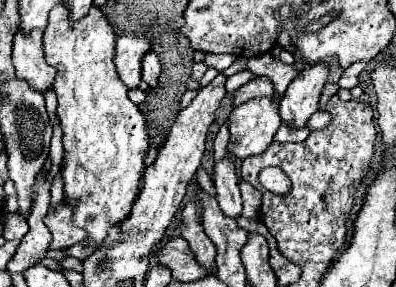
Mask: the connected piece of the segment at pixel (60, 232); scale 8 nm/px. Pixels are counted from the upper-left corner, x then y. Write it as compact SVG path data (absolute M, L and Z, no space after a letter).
M60 202L60 206L56 208L56 212L48 218L46 216L46 226L52 234L52 242L50 242L50 250L60 250L60 248L68 248L72 244L78 244L80 240L84 240L84 232L80 232L80 228L72 226L70 222L70 204L68 202Z

